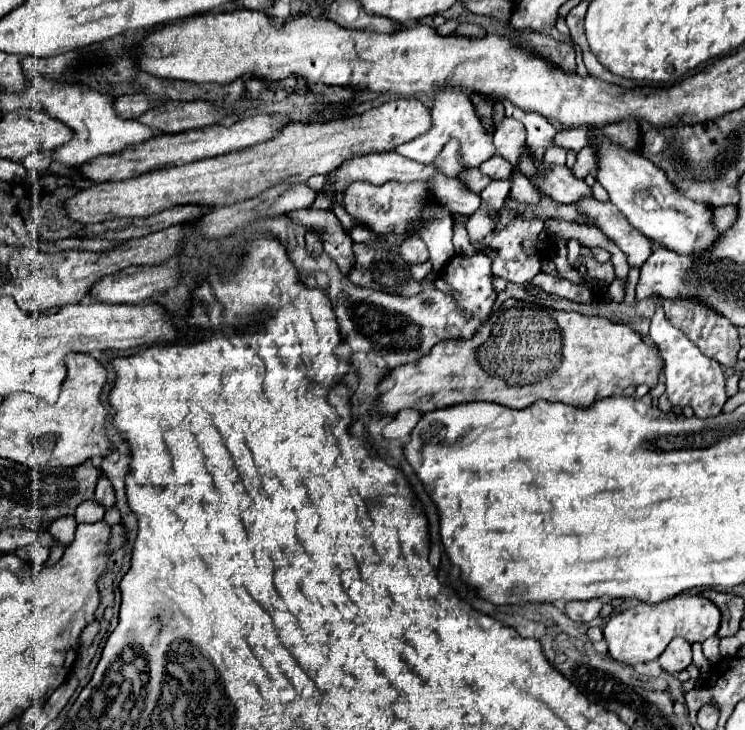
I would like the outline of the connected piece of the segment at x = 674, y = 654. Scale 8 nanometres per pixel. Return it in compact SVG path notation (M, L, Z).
M673 638L673 642L669 642L665 652L657 660L665 672L677 674L691 664L691 644L683 638Z

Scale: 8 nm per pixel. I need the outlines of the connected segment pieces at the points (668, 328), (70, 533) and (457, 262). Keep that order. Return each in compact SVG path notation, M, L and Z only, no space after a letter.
M647 298L655 304L655 316L651 320L651 330L649 330L649 338L659 346L661 356L665 360L665 386L667 386L667 398L673 406L677 408L685 408L691 406L695 416L699 418L711 418L717 416L723 410L723 404L727 402L727 394L725 394L725 374L721 370L721 366L717 362L713 362L711 358L703 356L701 350L697 350L697 346L693 346L693 342L689 342L689 338L685 338L685 334L681 334L681 330L673 328L665 316L663 316L663 298Z
M73 516L61 517L51 523L50 534L64 544L70 544L74 540L76 521Z
M477 252L473 256L455 254L441 272L455 290L455 300L467 316L477 316L485 322L491 314L497 292L491 284L491 258Z

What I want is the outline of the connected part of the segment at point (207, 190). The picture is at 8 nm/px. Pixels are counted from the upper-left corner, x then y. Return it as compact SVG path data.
M397 98L363 114L353 114L329 122L287 126L273 140L239 152L183 166L167 166L129 180L95 184L69 198L65 202L65 208L73 220L89 224L113 218L147 218L181 204L231 206L233 202L255 198L257 194L279 186L281 182L307 182L315 174L325 176L343 160L373 152L391 152L399 144L419 138L421 134L431 130L431 126L431 110L421 100Z

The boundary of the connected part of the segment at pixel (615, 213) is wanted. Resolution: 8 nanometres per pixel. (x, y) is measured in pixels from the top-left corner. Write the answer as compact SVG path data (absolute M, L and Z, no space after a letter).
M581 198L581 202L577 202L575 206L577 212L581 212L581 216L593 222L607 238L611 238L627 254L631 266L641 266L649 258L653 242L639 234L611 202Z

